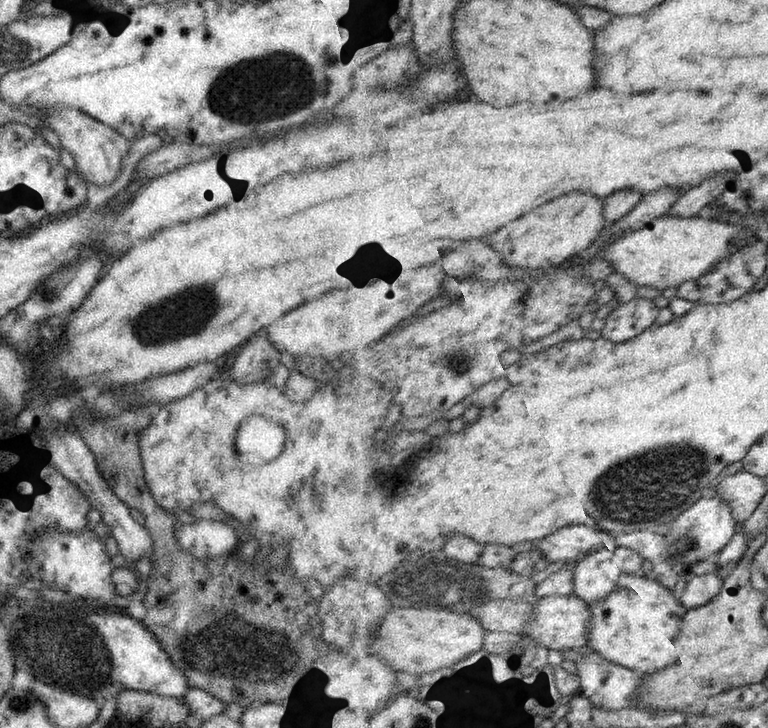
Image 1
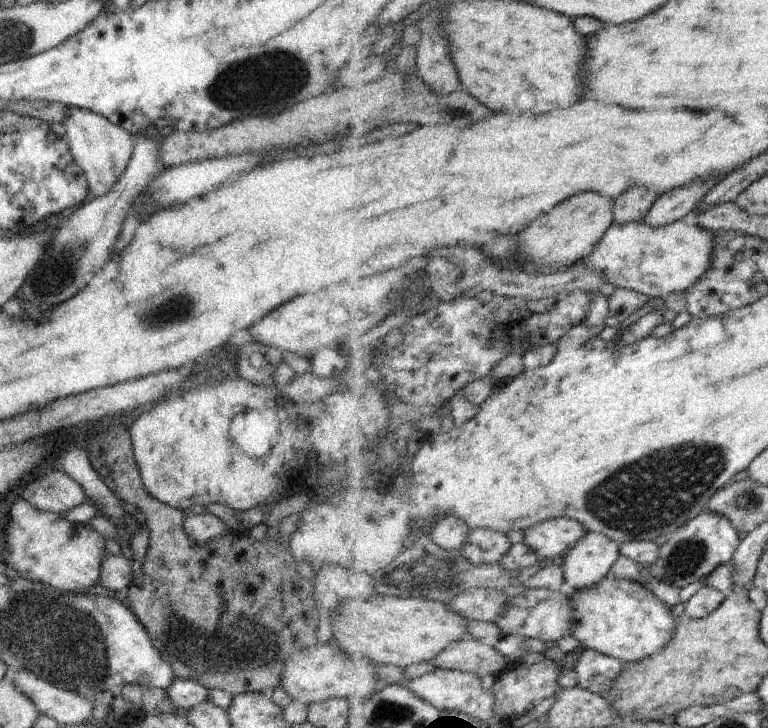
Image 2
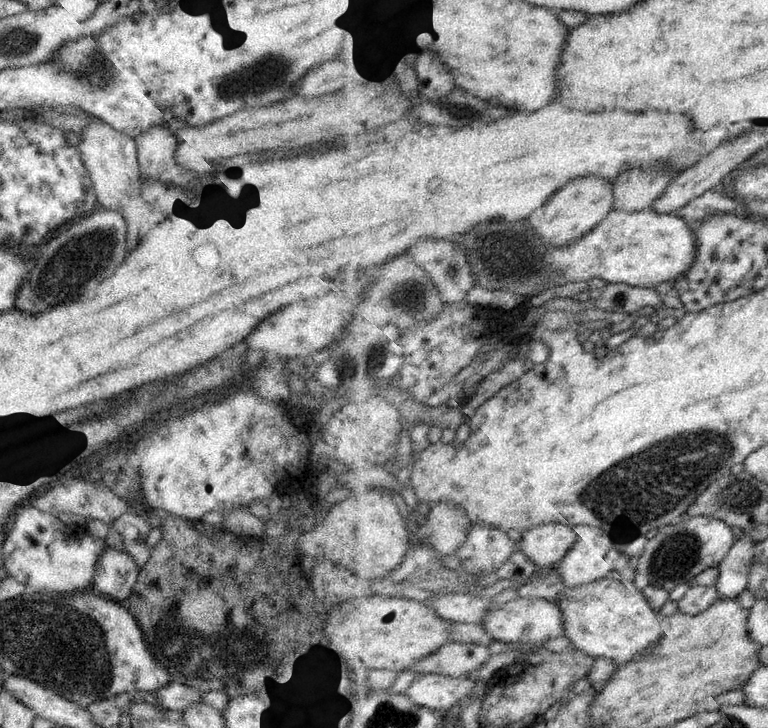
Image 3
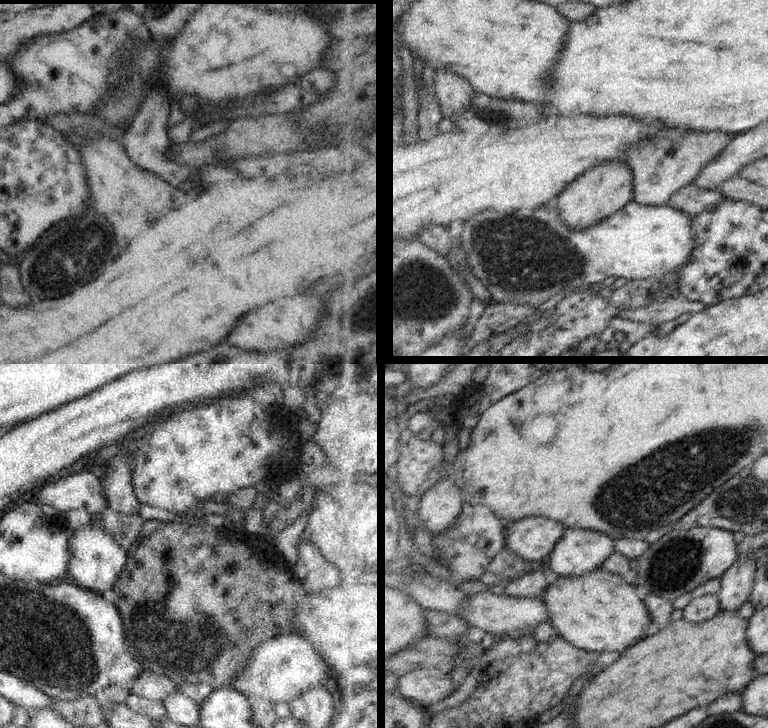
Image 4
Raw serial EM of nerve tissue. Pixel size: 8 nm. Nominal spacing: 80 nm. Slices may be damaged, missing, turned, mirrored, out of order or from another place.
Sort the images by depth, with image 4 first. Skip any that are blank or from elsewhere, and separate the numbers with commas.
4, 3, 2, 1

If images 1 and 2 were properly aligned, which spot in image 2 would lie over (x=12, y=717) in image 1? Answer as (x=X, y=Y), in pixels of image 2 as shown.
(x=7, y=708)

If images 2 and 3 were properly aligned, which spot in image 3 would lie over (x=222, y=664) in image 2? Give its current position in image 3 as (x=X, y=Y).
(x=227, y=669)

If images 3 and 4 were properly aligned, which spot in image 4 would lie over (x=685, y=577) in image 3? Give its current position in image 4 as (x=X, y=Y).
(x=691, y=582)

